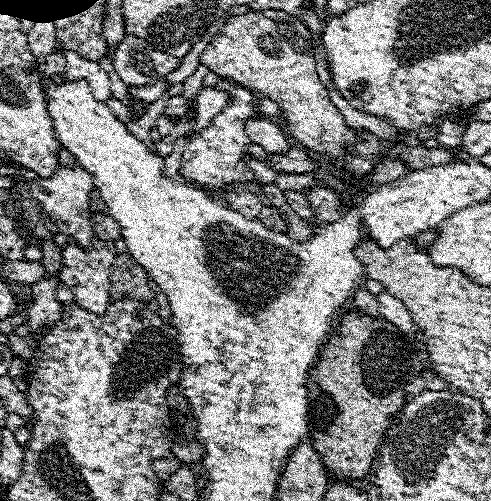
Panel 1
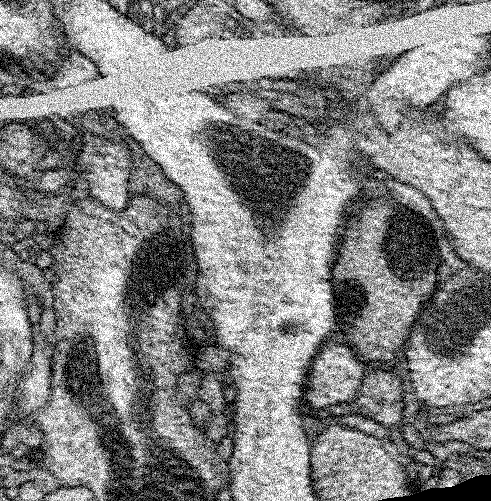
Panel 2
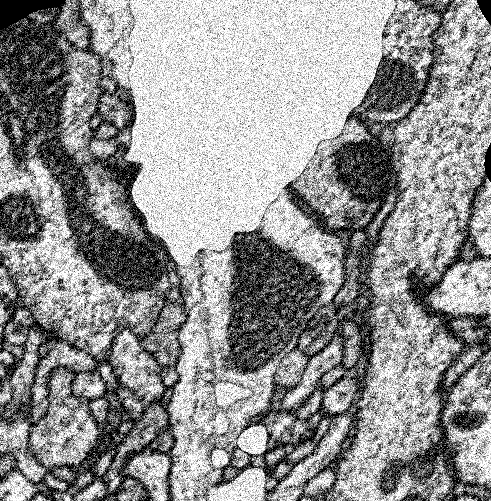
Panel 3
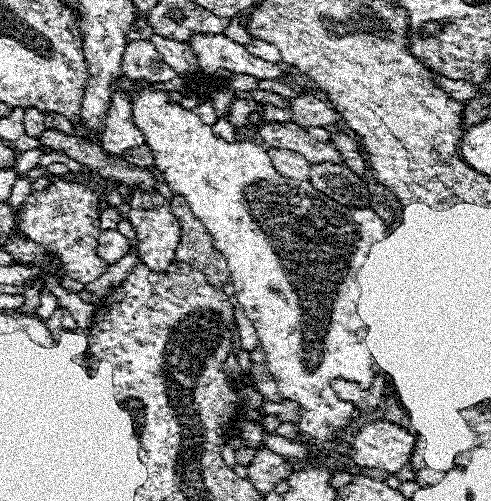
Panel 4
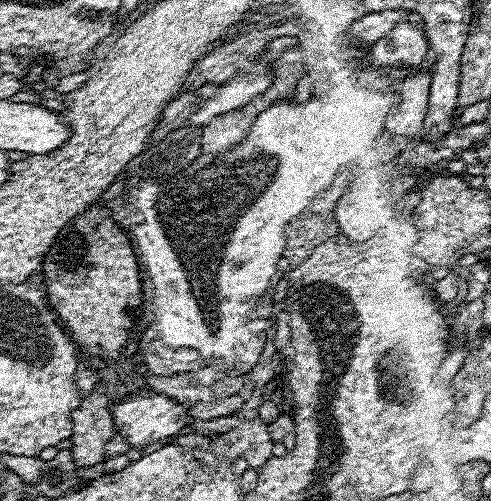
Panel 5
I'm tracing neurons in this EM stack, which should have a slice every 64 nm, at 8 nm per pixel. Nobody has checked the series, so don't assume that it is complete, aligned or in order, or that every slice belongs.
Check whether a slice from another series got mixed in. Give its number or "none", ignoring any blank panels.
none

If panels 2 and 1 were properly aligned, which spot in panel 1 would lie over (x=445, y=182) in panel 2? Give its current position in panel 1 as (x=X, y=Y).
(x=431, y=299)

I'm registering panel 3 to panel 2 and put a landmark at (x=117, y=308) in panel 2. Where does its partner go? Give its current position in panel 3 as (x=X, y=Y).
(x=74, y=244)

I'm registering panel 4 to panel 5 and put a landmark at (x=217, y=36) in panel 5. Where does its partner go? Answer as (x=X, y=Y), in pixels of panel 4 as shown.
(x=308, y=85)

